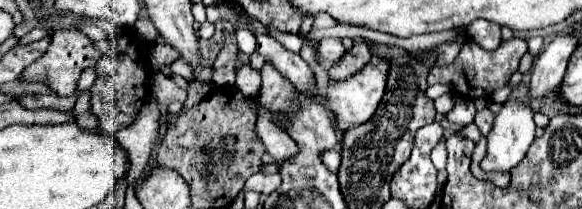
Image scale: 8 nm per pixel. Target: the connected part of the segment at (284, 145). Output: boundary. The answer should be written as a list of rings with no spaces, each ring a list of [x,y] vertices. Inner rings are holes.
[[[259,106],[259,120],[257,120],[257,134],[261,136],[267,152],[277,158],[277,160],[285,160],[297,154],[297,144],[287,136],[287,132],[279,130],[277,126],[273,126],[269,112],[265,108]]]

